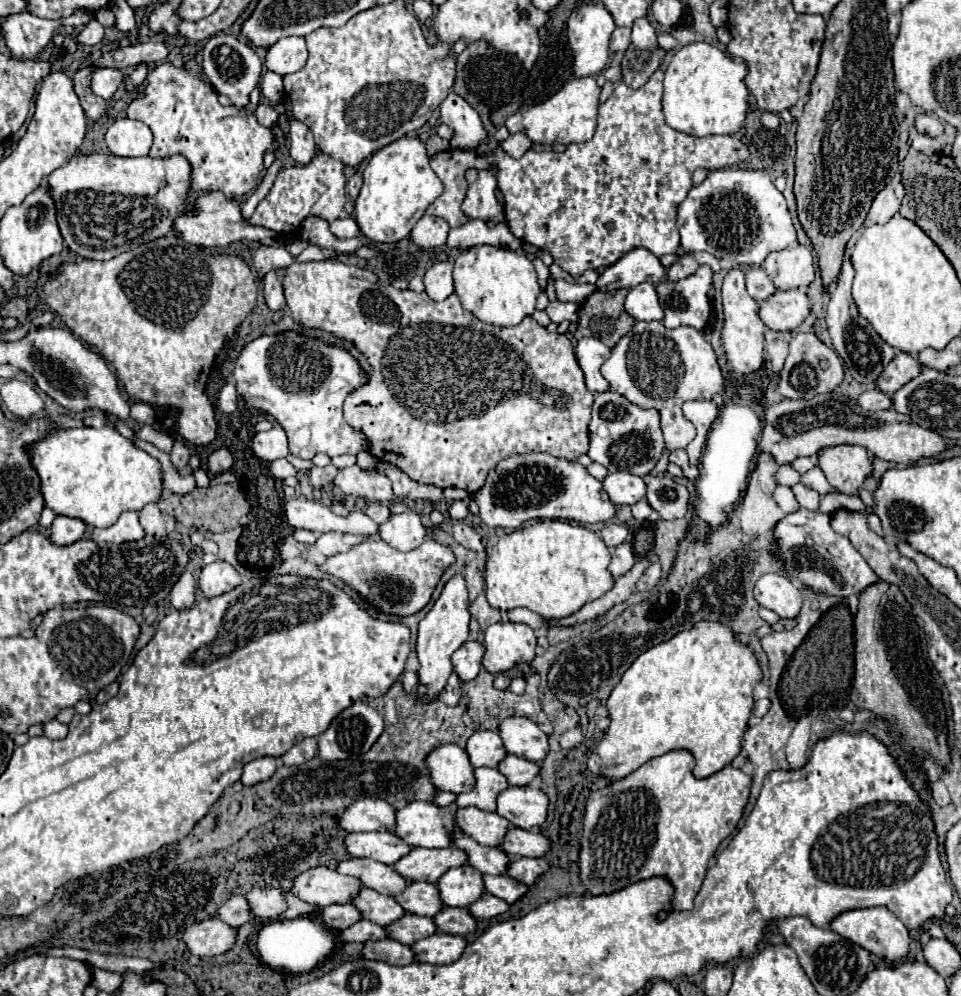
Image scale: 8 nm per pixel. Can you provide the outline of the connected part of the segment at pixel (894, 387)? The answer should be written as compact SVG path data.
M897 353L897 357L887 365L887 371L879 377L877 389L881 389L887 395L895 395L905 383L909 383L913 377L921 373L919 361L907 353Z

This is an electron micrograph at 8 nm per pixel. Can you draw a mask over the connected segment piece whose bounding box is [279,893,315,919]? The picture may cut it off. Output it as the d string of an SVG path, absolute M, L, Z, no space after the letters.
M285 893L283 897L285 897L285 901L287 901L287 911L285 911L285 913L281 913L281 915L279 915L279 919L295 919L295 917L309 915L309 913L313 913L313 911L315 911L315 907L313 907L313 905L309 905L309 903L303 903L303 901L295 899L291 893Z

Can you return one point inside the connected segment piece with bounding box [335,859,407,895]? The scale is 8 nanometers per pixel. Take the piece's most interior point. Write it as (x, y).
(381, 878)

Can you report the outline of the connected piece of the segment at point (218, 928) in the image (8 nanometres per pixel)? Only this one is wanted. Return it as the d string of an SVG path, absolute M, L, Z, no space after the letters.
M211 917L207 921L187 927L183 943L195 957L213 957L229 951L235 943L235 935L237 931L233 927L227 927L217 917Z

